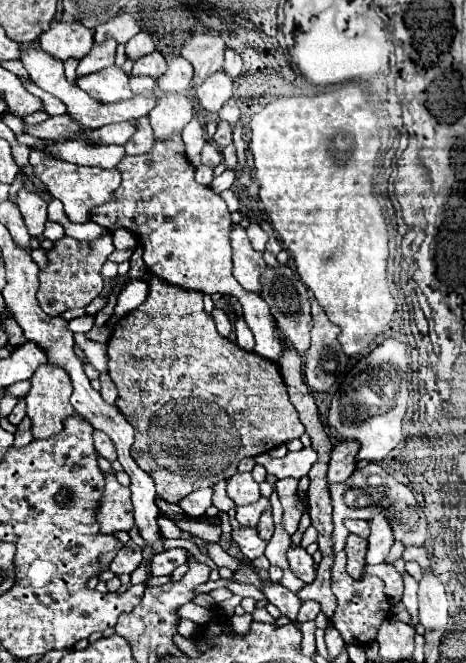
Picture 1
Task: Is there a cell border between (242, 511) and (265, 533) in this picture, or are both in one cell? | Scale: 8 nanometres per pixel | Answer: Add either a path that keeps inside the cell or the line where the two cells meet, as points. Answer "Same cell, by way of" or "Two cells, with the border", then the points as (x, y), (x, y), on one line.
Two cells, with the border (256, 528), (257, 524), (259, 523), (259, 520), (261, 519), (261, 514), (264, 513), (266, 509), (270, 508)

